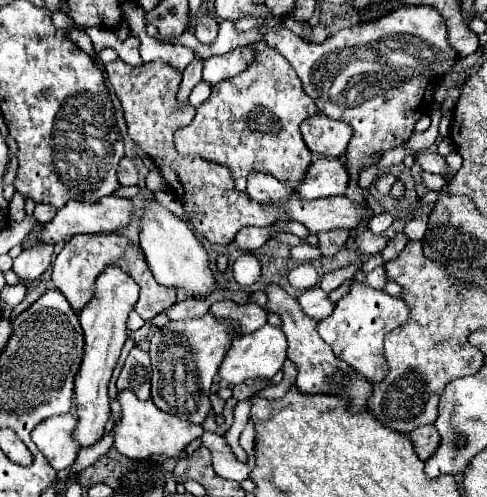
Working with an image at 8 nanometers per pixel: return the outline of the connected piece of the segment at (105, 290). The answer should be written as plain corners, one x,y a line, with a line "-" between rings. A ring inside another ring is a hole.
108,267
96,281
96,293
90,299
90,303
80,311
80,325
84,331
84,355
82,365
74,377
74,397
76,397
76,427
72,431
72,439
80,447
92,447
102,439
106,433
106,423
110,417
110,399
108,399
108,383
112,377
112,371
118,363
120,351
124,347
124,341
128,339
126,319
128,313
134,309
134,303
138,299
138,285
132,277
128,277
118,267

